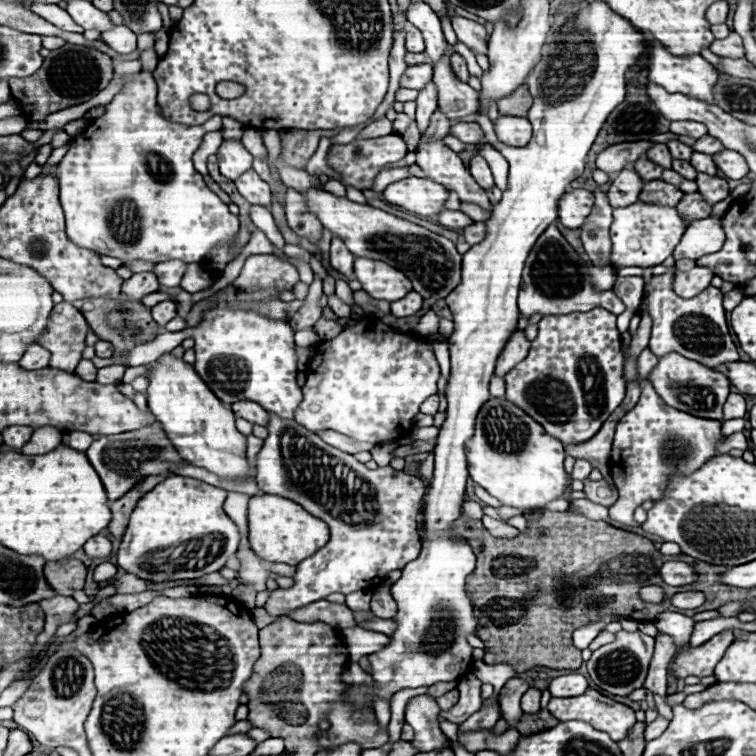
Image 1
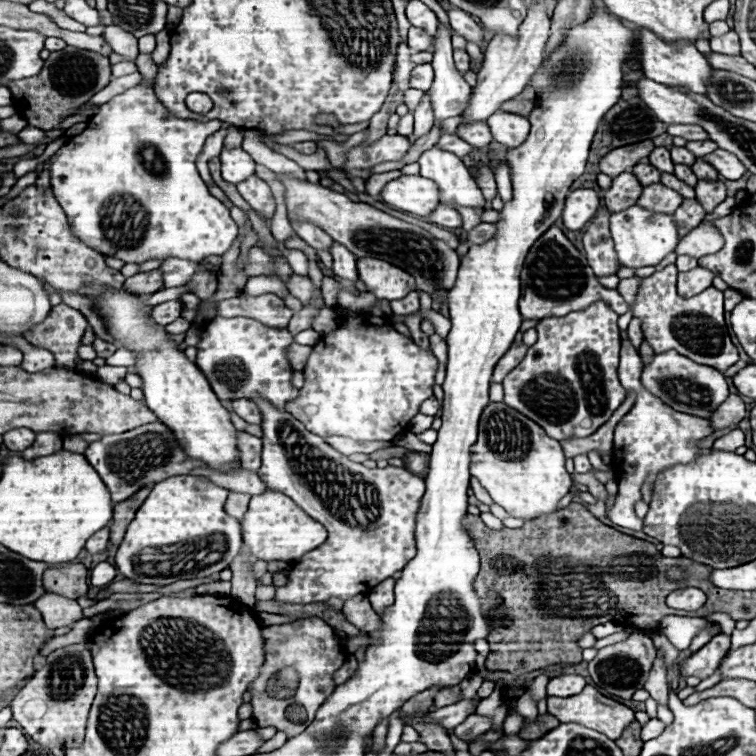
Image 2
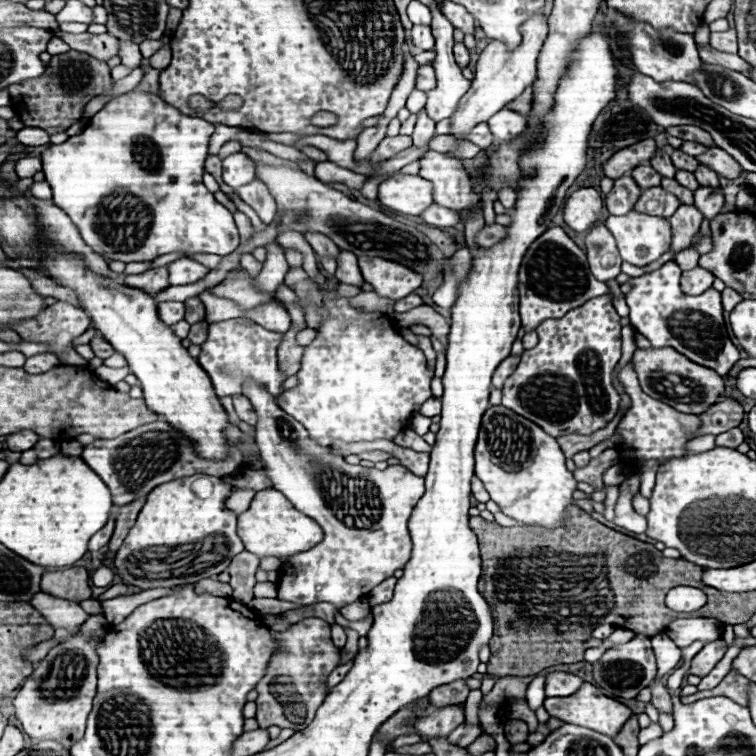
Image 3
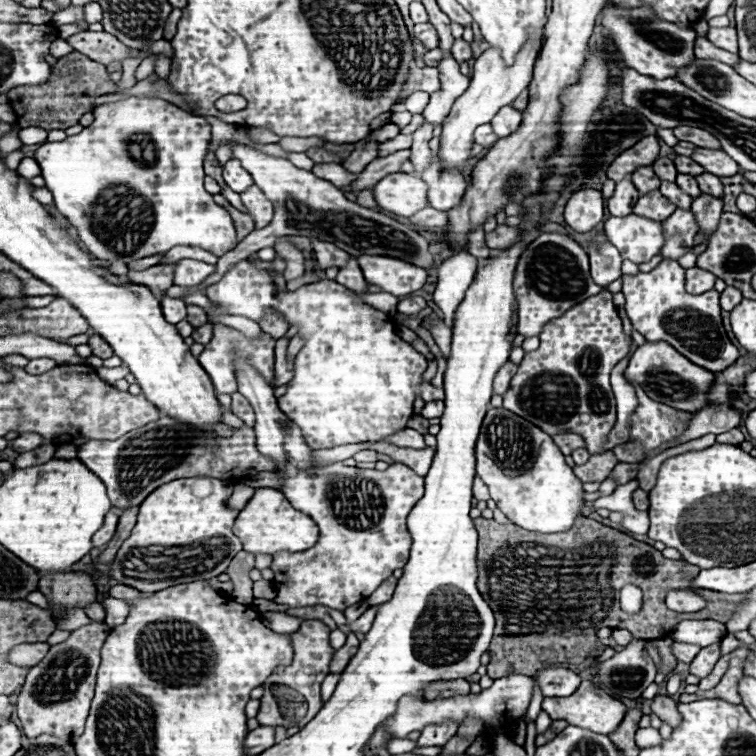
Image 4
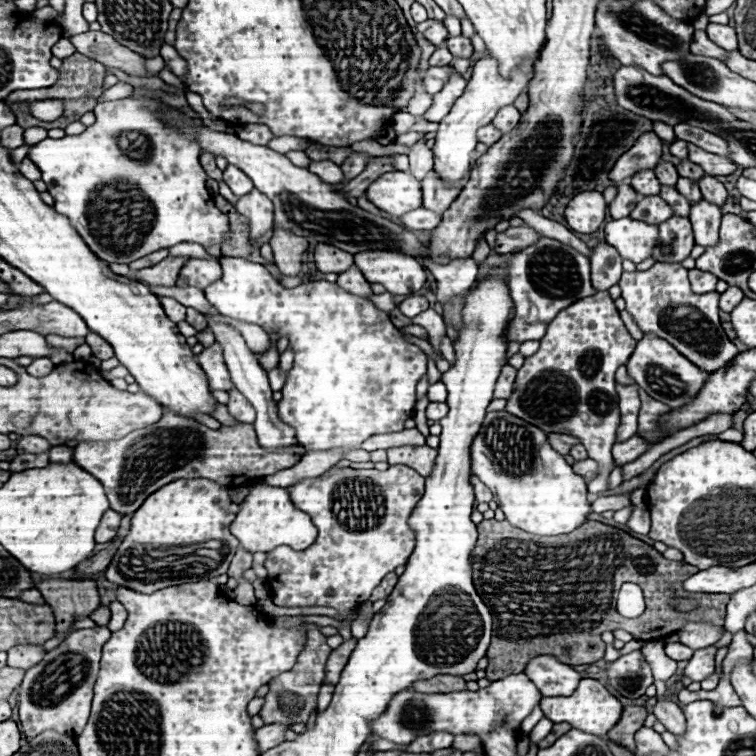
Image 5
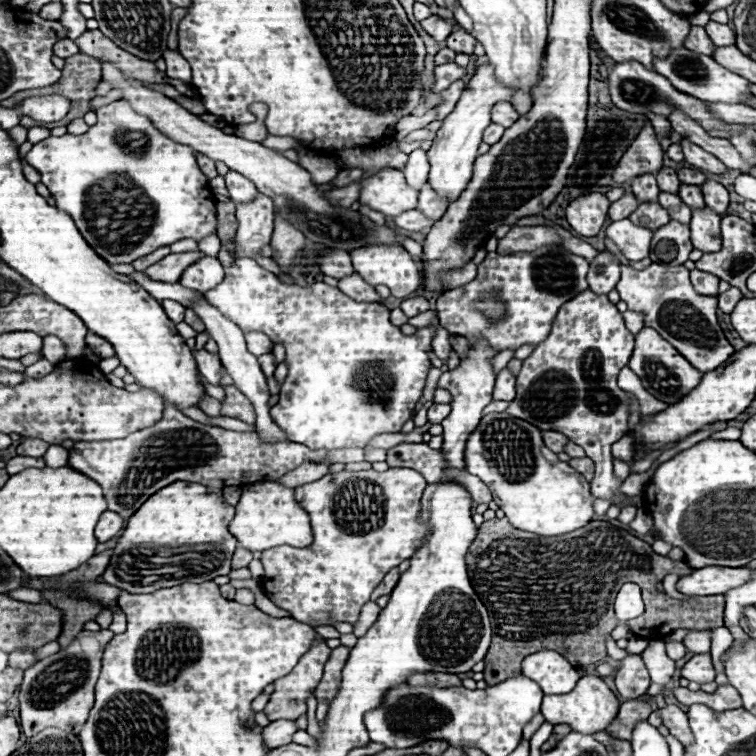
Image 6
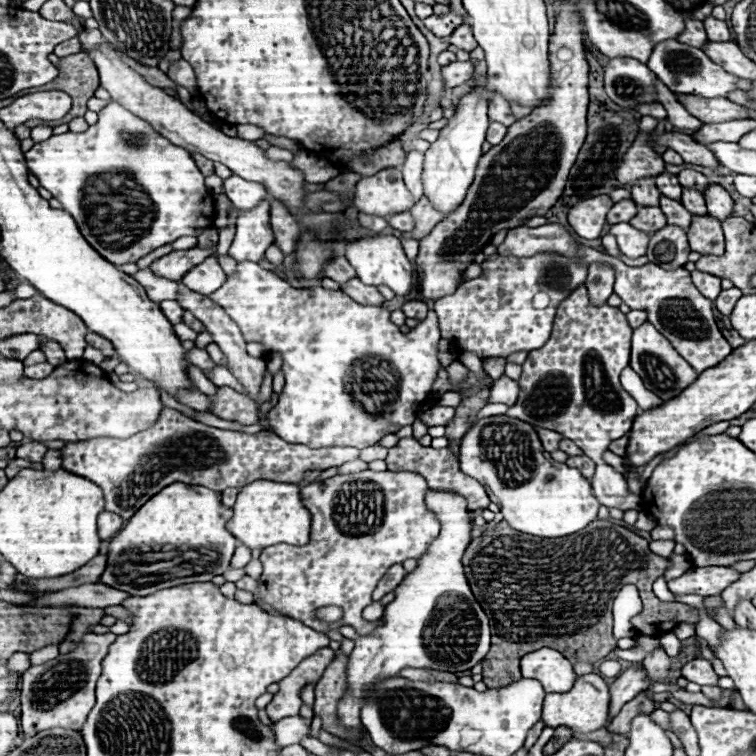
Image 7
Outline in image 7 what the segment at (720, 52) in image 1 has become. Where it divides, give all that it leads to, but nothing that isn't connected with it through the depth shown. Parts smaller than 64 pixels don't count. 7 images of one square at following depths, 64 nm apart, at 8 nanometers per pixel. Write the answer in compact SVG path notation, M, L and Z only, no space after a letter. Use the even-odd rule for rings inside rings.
M714 16L704 18L704 28L708 34L708 40L712 42L728 42L730 40L730 30L724 20L716 20Z

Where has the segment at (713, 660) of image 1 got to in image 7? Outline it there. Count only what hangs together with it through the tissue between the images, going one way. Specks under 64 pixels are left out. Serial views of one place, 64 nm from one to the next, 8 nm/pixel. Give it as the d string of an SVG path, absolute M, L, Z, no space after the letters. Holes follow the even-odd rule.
M696 658L690 660L684 668L682 668L682 676L688 682L696 682L700 686L718 686L718 674L712 670L712 664L704 658Z

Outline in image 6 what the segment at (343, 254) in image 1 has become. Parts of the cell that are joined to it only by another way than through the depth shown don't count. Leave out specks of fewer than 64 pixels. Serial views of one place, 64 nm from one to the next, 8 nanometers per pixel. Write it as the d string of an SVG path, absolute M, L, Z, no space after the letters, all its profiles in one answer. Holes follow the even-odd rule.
M354 272L352 276L346 276L344 280L340 280L338 288L340 288L346 296L354 298L356 302L380 302L380 300L382 300L382 298L378 296L378 292L376 292L370 284L364 284L364 280L362 280L356 272ZM362 292L372 292L372 294L362 294Z

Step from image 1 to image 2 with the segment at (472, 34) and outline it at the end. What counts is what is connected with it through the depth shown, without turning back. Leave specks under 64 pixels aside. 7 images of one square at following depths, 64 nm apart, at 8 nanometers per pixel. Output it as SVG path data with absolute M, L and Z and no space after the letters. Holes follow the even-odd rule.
M450 6L448 18L450 18L450 26L454 32L458 32L460 36L464 36L466 40L472 40L476 44L482 42L482 28L472 20L472 16L468 12L464 12L462 8Z

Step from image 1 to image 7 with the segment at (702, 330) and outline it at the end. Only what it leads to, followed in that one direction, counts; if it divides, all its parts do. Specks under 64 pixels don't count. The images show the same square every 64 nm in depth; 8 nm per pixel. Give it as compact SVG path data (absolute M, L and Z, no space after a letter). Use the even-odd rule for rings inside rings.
M580 246L580 254L582 254L584 262L608 264L614 270L614 274L616 274L614 294L618 294L622 298L622 302L628 304L632 310L644 310L648 314L648 322L654 324L656 330L662 332L672 342L676 352L696 372L714 368L716 364L720 364L720 360L724 360L732 352L732 346L724 340L722 332L716 326L716 320L712 314L712 302L706 300L696 290L696 286L690 280L688 270L684 270L684 268L662 270L656 264L626 266L618 258L606 254L606 252L588 248L588 246ZM684 300L690 300L690 302L684 302Z

